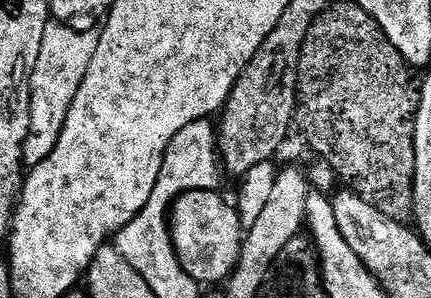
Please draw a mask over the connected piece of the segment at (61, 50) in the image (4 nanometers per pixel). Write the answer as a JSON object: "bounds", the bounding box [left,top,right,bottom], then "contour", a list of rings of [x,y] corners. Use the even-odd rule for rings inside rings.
{"bounds":[23,22,98,170],"contour":[[[48,22],[45,38],[41,38],[41,54],[31,75],[31,117],[23,147],[23,167],[27,170],[37,167],[53,154],[57,138],[65,126],[69,106],[73,106],[73,98],[77,98],[77,90],[81,90],[85,70],[89,70],[89,62],[93,62],[93,54],[97,54],[98,31],[74,32],[69,27],[61,22]]]}

